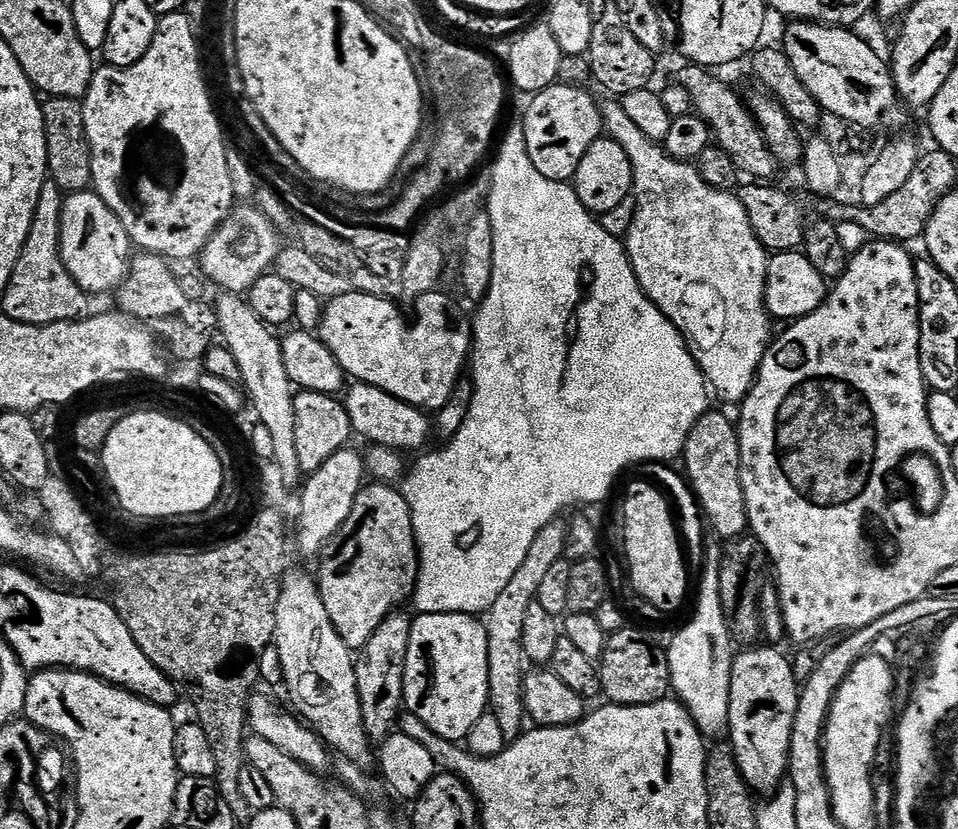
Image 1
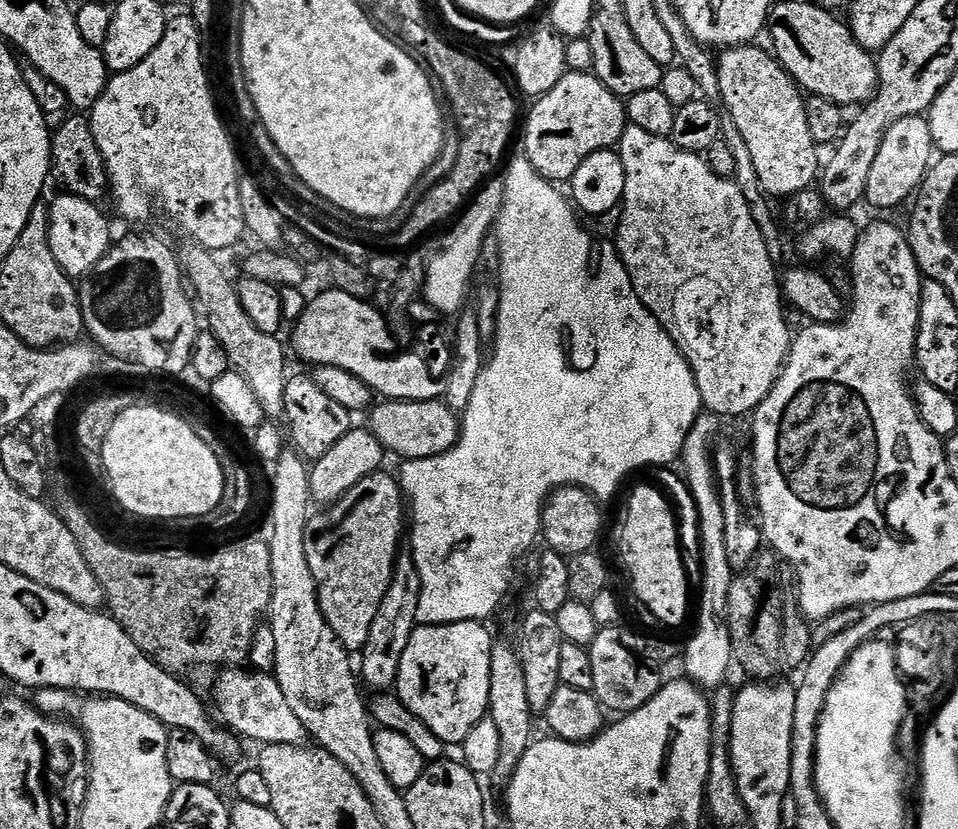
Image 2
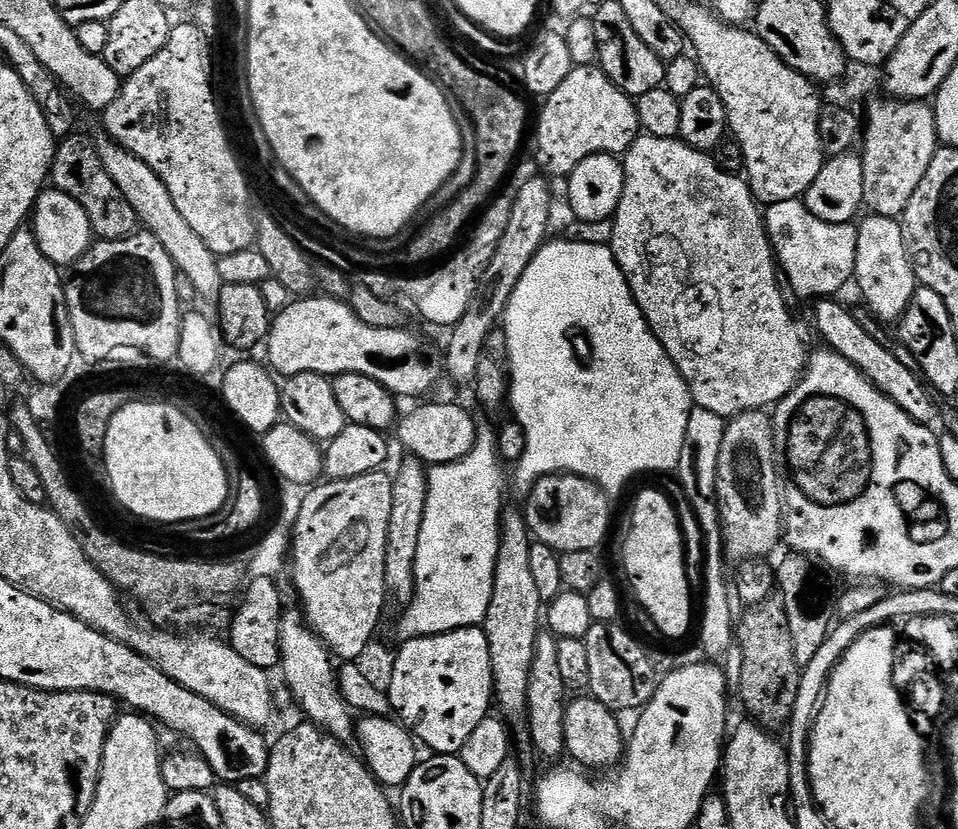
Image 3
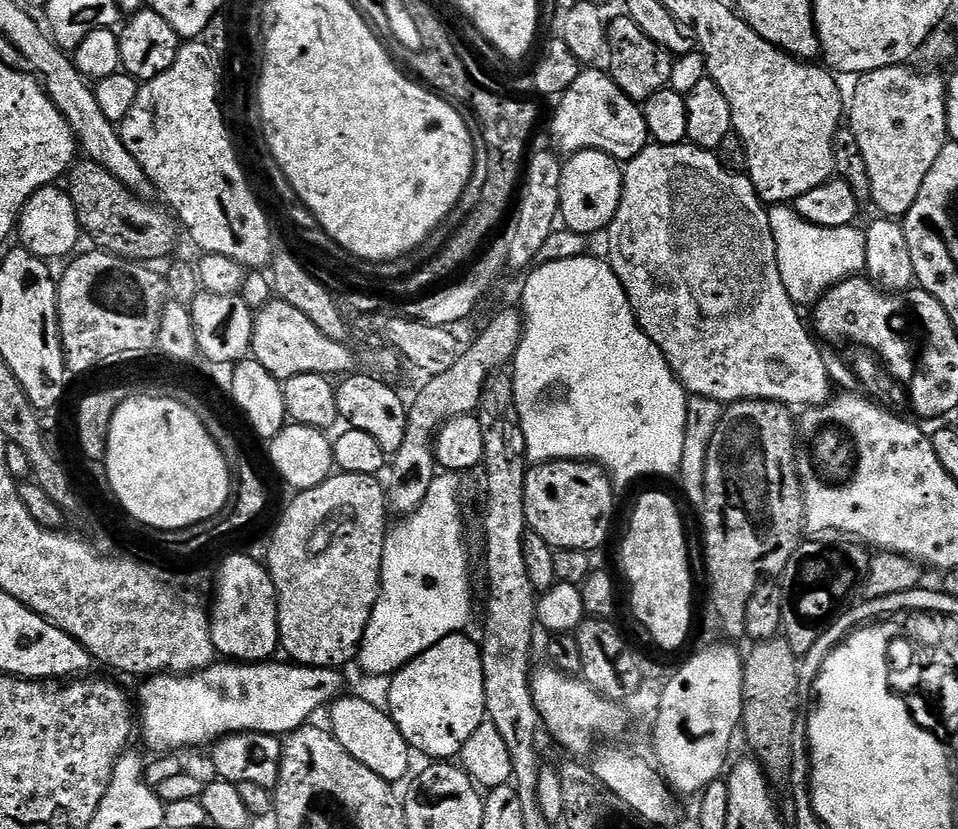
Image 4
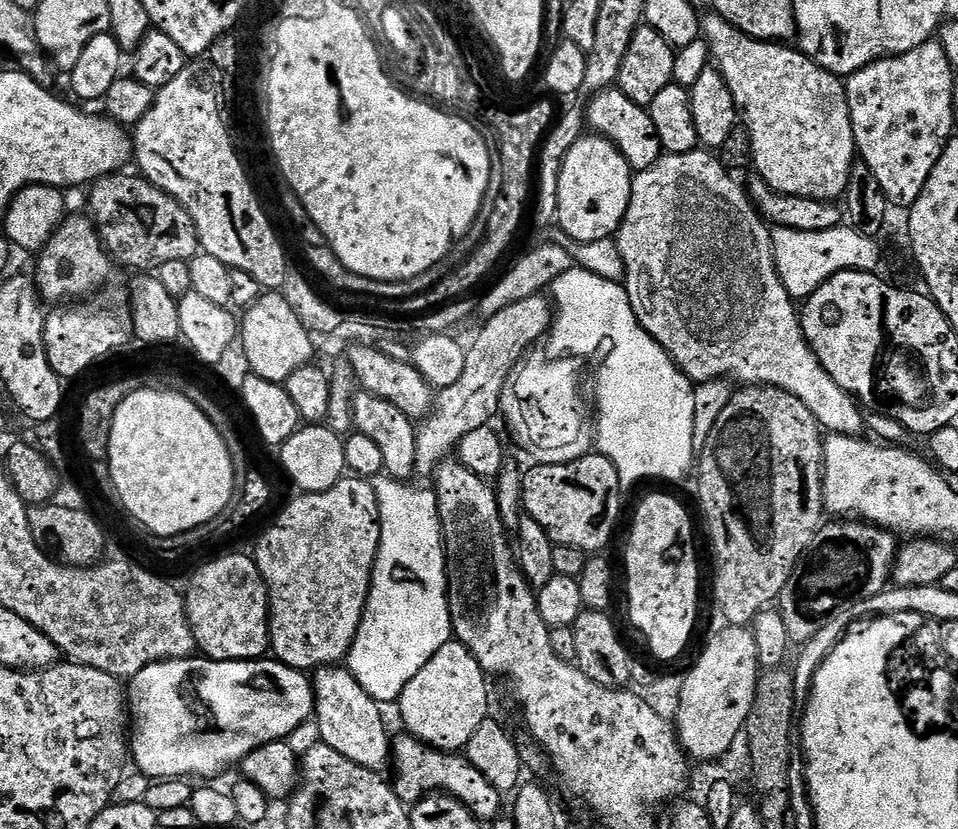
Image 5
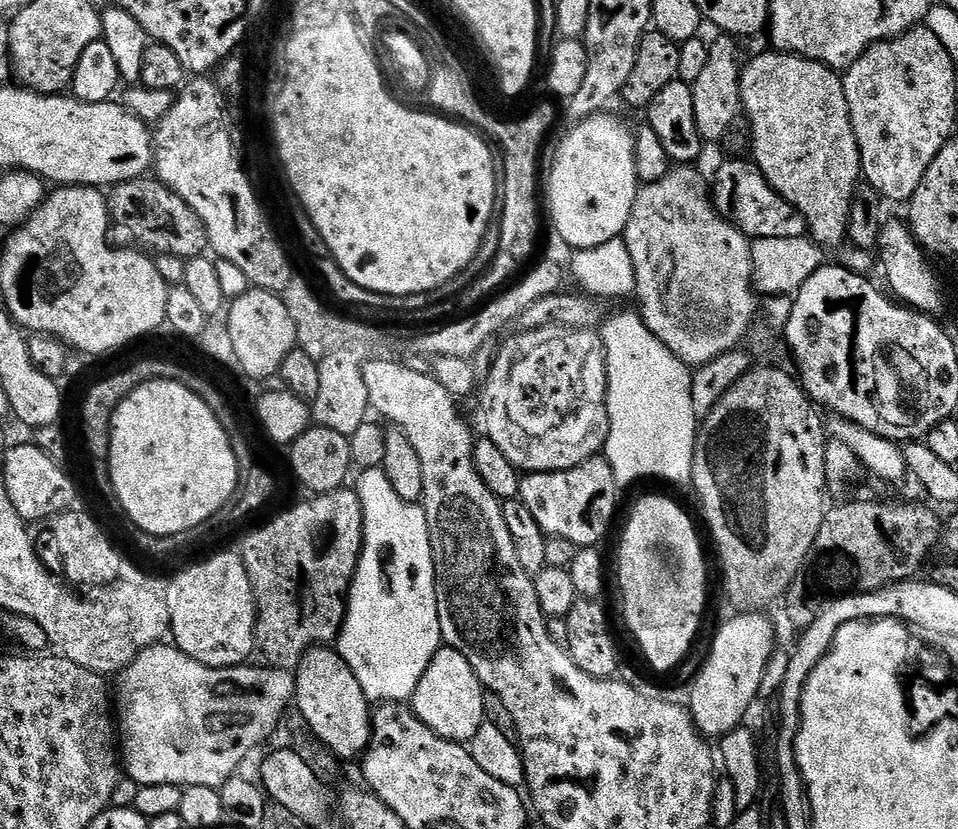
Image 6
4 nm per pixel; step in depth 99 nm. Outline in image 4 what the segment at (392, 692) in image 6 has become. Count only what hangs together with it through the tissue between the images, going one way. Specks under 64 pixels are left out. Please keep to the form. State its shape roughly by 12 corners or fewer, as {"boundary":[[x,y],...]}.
{"boundary":[[460,480],[384,539],[358,664],[391,677],[472,616]]}

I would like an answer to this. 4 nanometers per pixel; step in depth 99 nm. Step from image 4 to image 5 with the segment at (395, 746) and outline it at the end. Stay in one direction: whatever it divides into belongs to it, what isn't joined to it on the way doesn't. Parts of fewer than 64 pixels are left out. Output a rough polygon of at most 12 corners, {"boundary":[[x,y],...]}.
{"boundary":[[344,666],[315,669],[322,743],[383,773],[390,735],[378,701]]}

